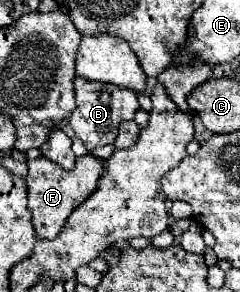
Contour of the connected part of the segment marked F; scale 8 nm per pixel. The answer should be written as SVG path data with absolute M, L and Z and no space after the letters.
M87 153L83 157L77 157L75 161L75 169L61 169L57 163L45 159L45 157L37 157L27 161L29 165L29 173L25 177L27 181L27 191L29 191L29 211L33 215L33 227L35 227L35 235L37 237L47 237L47 239L55 239L57 233L61 231L61 227L65 225L67 217L73 213L73 209L77 205L81 205L97 187L97 181L101 179L101 173L105 171L105 161Z

